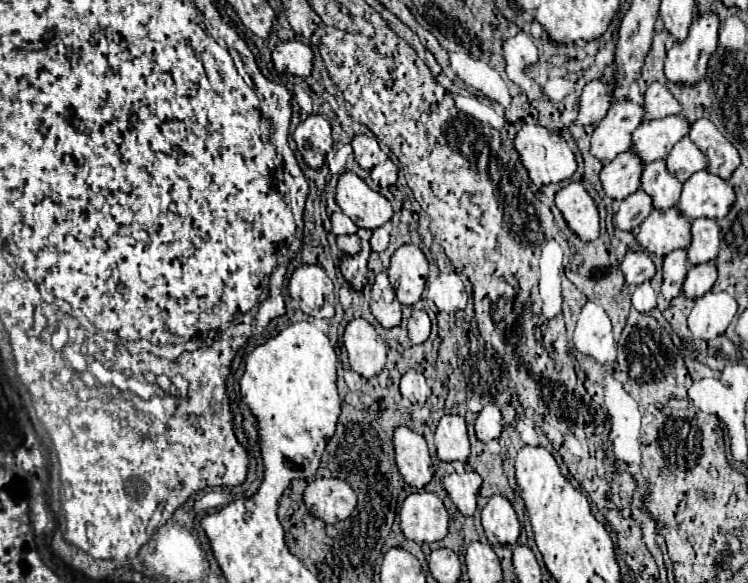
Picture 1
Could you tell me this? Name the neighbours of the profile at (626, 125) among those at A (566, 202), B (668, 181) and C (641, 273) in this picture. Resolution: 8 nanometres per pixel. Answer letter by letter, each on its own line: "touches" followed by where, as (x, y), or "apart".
A: apart
B: apart
C: apart

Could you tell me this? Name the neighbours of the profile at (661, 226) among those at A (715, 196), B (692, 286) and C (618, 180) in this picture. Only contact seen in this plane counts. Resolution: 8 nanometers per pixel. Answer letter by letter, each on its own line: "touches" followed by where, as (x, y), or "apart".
A: touches (683, 213)
B: apart
C: apart

